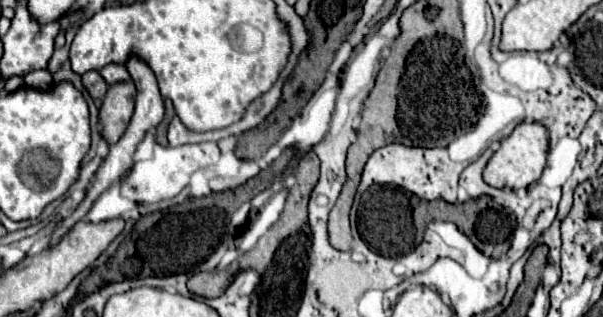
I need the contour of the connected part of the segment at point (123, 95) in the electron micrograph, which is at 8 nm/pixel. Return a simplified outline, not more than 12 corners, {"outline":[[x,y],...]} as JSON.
{"outline":[[135,83],[109,87],[99,121],[103,137],[115,145],[125,133],[133,107]]}

